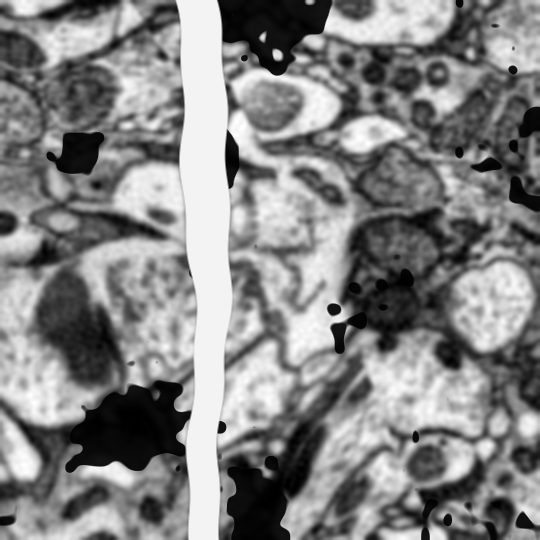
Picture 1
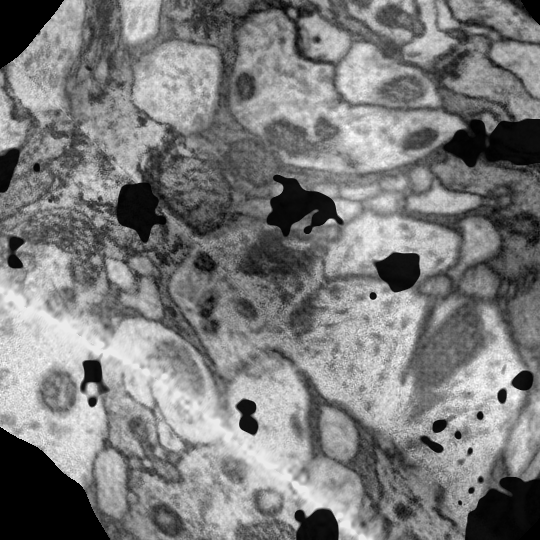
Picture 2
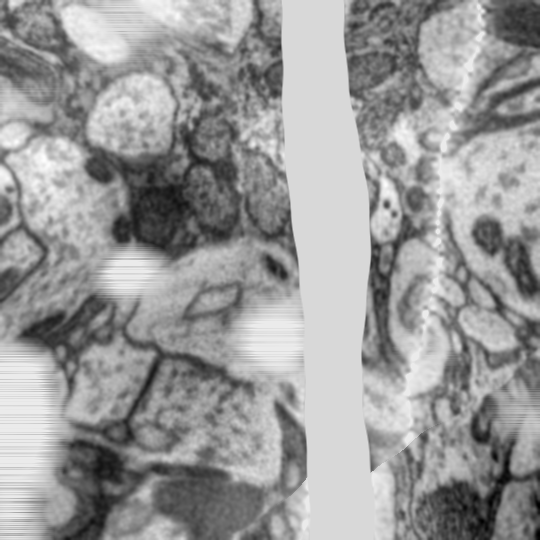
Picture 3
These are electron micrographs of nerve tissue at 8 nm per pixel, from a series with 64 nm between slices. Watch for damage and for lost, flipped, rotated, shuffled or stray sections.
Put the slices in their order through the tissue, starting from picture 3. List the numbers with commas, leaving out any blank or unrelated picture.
3, 1, 2

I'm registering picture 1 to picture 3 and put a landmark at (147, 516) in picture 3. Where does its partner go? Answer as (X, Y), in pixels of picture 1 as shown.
(71, 388)

